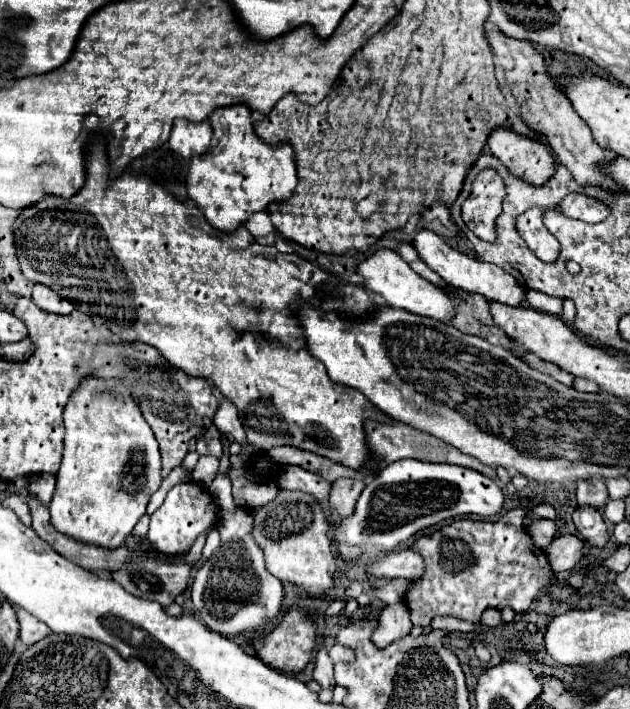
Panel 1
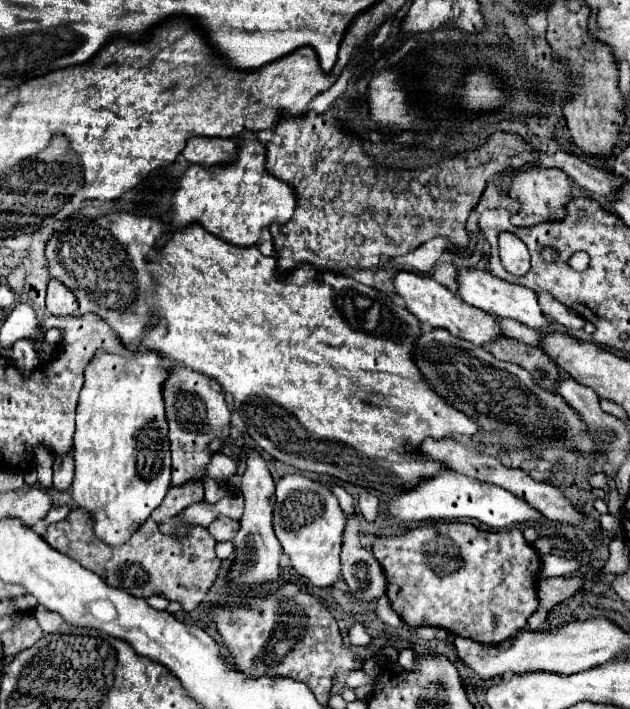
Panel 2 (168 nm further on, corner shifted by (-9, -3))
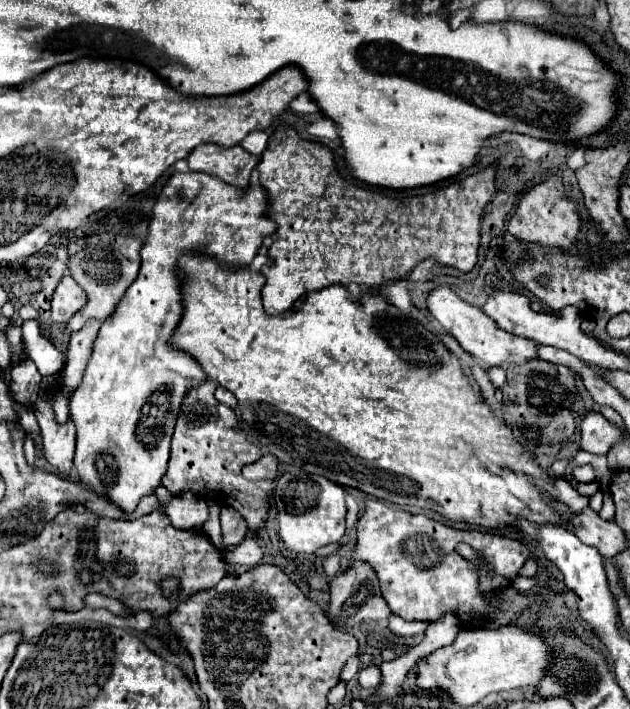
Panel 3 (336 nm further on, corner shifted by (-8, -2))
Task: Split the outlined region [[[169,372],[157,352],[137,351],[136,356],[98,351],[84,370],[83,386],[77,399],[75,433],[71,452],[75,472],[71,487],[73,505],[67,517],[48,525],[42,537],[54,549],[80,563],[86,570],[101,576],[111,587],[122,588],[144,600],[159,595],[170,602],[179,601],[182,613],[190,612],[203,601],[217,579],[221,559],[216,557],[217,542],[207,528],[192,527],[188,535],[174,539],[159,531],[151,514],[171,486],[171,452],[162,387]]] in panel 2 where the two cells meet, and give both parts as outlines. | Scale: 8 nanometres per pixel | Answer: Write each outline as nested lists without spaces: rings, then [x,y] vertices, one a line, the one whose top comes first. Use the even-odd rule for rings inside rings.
[[[98,351],[84,370],[83,386],[77,399],[75,433],[71,452],[75,472],[71,487],[74,507],[89,513],[94,534],[108,545],[118,546],[148,519],[171,486],[171,452],[162,387],[169,372],[157,352],[137,351],[136,356]]]
[[[74,506],[63,521],[48,525],[42,537],[54,549],[101,576],[111,587],[122,588],[133,597],[144,600],[159,595],[170,602],[179,601],[184,614],[196,609],[205,599],[206,592],[217,579],[221,563],[215,552],[217,542],[205,527],[192,527],[188,535],[174,539],[159,531],[159,523],[154,518],[148,518],[130,540],[113,546],[98,539],[89,513]]]

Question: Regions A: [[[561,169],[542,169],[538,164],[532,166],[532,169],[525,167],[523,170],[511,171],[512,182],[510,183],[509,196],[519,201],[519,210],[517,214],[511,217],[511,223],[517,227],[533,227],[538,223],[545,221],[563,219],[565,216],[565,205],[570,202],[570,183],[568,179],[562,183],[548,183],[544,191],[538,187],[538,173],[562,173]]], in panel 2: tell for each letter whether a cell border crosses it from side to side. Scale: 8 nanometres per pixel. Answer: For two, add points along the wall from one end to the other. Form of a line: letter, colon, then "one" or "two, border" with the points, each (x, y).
A: one

